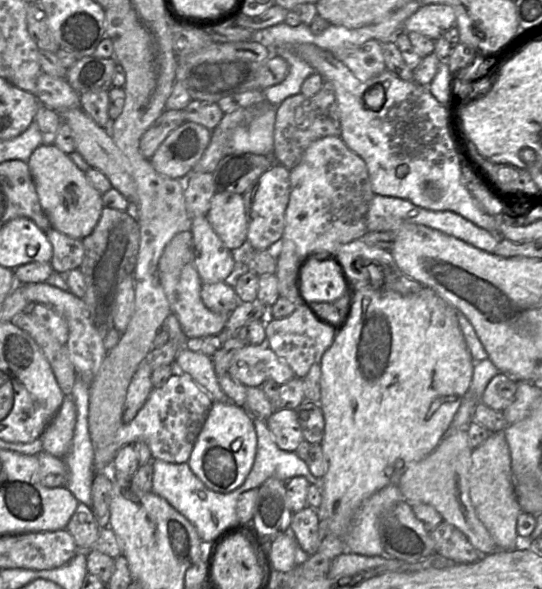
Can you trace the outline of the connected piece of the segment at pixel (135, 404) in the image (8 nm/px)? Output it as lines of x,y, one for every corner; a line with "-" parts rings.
142,362
135,372
129,384
123,407
122,418
124,424
131,422
147,401
153,389
152,372
151,367
145,362

